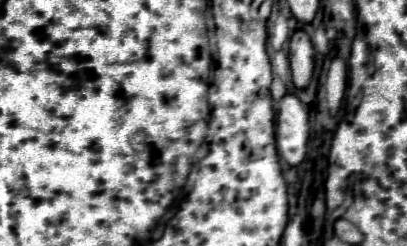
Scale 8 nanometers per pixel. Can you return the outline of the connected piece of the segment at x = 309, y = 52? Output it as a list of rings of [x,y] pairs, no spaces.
[[[298,29],[290,37],[290,71],[292,81],[298,89],[308,87],[312,69],[314,69],[314,49],[310,37],[302,29]]]

